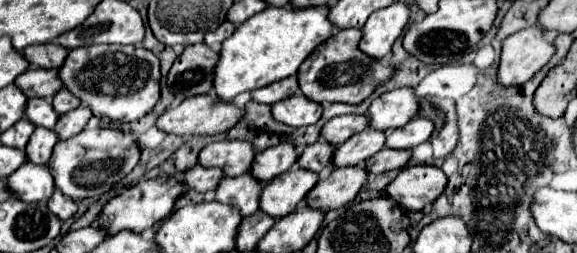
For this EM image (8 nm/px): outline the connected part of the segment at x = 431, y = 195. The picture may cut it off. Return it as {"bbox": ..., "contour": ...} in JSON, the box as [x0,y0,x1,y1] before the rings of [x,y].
{"bbox":[386,166,448,210],"contour":[[[406,166],[386,186],[388,196],[406,210],[422,210],[446,190],[448,178],[438,166]]]}

